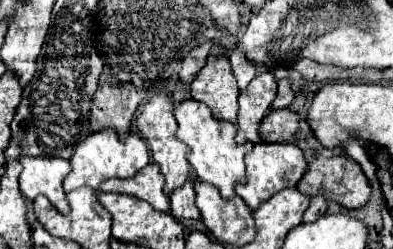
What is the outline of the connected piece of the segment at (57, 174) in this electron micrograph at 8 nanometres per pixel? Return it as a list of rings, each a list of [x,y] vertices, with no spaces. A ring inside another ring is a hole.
[[[21,158],[23,172],[19,176],[19,190],[25,198],[35,200],[37,196],[47,196],[49,202],[61,212],[69,214],[69,202],[61,188],[71,166],[63,158]]]

